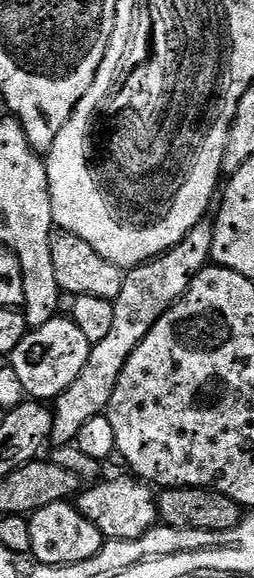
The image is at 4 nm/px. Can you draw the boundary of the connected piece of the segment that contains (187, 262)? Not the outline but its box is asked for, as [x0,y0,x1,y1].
[52,222,213,443]

